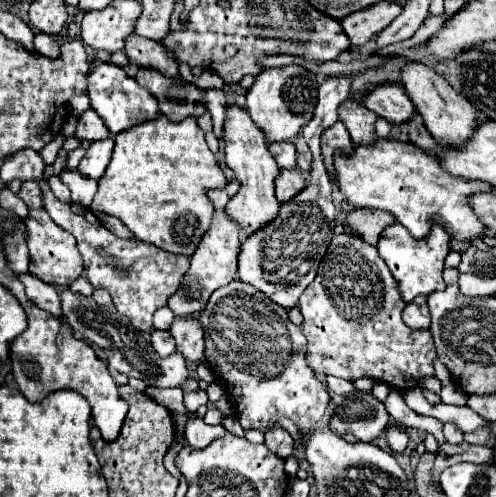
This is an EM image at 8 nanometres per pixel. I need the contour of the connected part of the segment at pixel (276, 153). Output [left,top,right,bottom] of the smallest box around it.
[268,142,296,168]

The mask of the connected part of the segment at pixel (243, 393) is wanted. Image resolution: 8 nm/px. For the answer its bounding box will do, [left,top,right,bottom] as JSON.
[198,280,330,436]

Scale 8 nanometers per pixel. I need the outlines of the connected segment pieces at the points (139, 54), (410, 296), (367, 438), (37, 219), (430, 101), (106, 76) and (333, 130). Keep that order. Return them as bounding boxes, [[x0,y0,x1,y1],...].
[[126,34,180,78],[376,222,450,302],[330,378,390,442],[20,182,82,286],[400,60,478,144],[88,62,158,134],[322,120,352,174]]

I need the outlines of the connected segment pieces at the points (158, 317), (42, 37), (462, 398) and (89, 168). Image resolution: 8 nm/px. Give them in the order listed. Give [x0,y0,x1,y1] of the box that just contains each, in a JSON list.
[[154,306,176,330],[34,34,60,58],[440,386,468,406],[78,136,114,180]]

